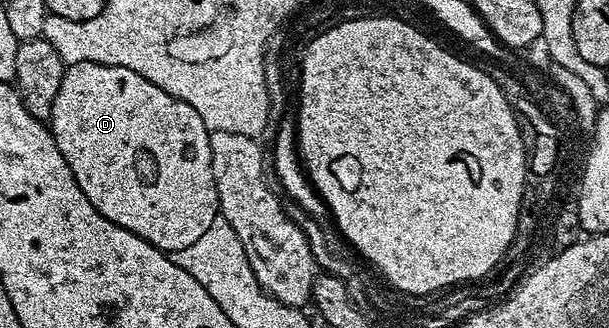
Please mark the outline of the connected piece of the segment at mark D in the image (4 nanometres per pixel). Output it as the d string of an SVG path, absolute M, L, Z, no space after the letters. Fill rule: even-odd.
M96 62L70 63L64 69L61 88L57 88L57 100L53 100L49 129L55 138L57 148L61 148L61 156L65 156L65 164L69 164L81 192L85 192L85 196L89 196L89 204L93 204L93 208L97 212L101 212L101 216L105 216L105 220L113 220L113 224L141 236L141 240L153 244L158 250L174 252L189 244L194 244L209 228L209 224L213 224L213 220L220 217L219 197L213 180L213 164L209 148L211 136L207 126L201 120L201 116L197 116L197 112L193 112L193 108L189 108L189 104L185 104L185 100L177 100L173 96L169 96L169 92L157 88L157 84L145 80L145 76L137 76L137 72L124 66L110 66Z

